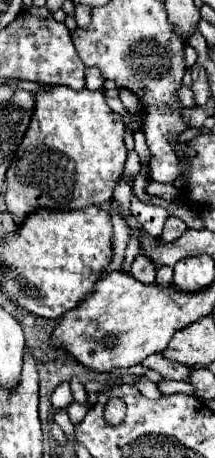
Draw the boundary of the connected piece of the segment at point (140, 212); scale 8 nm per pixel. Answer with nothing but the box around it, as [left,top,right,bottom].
[131,194,171,236]

